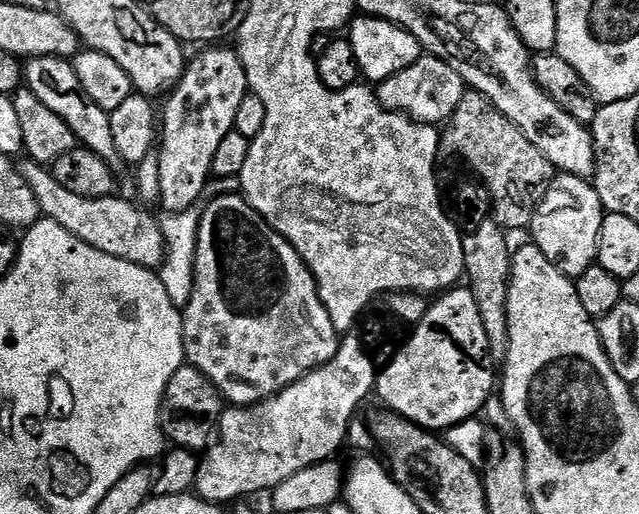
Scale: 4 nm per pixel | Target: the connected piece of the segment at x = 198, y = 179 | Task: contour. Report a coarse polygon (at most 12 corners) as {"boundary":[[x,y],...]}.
{"boundary":[[205,46],[159,120],[159,204],[197,208],[250,95],[229,46]]}

